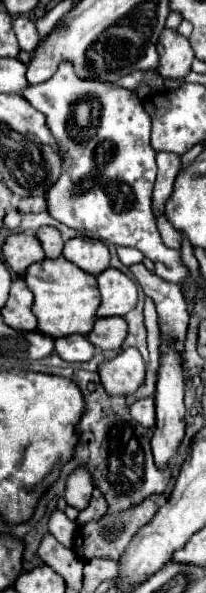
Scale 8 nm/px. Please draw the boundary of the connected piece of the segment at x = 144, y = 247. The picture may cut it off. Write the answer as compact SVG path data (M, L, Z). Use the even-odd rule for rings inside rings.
M61 63L57 73L41 83L41 85L29 85L21 95L31 101L35 109L39 109L45 119L51 135L57 139L59 151L61 151L61 175L53 187L49 187L49 193L45 193L47 199L47 213L57 219L59 223L71 227L71 229L83 229L97 233L101 239L113 243L113 245L125 245L139 249L147 259L155 263L157 275L169 283L175 283L185 291L185 279L189 275L189 269L181 261L181 251L163 247L161 235L155 225L155 217L151 213L151 191L157 175L155 165L155 151L149 145L149 133L151 133L151 119L143 111L141 101L137 99L135 91L113 87L111 83L99 83L99 81L81 81L75 73L71 63Z

